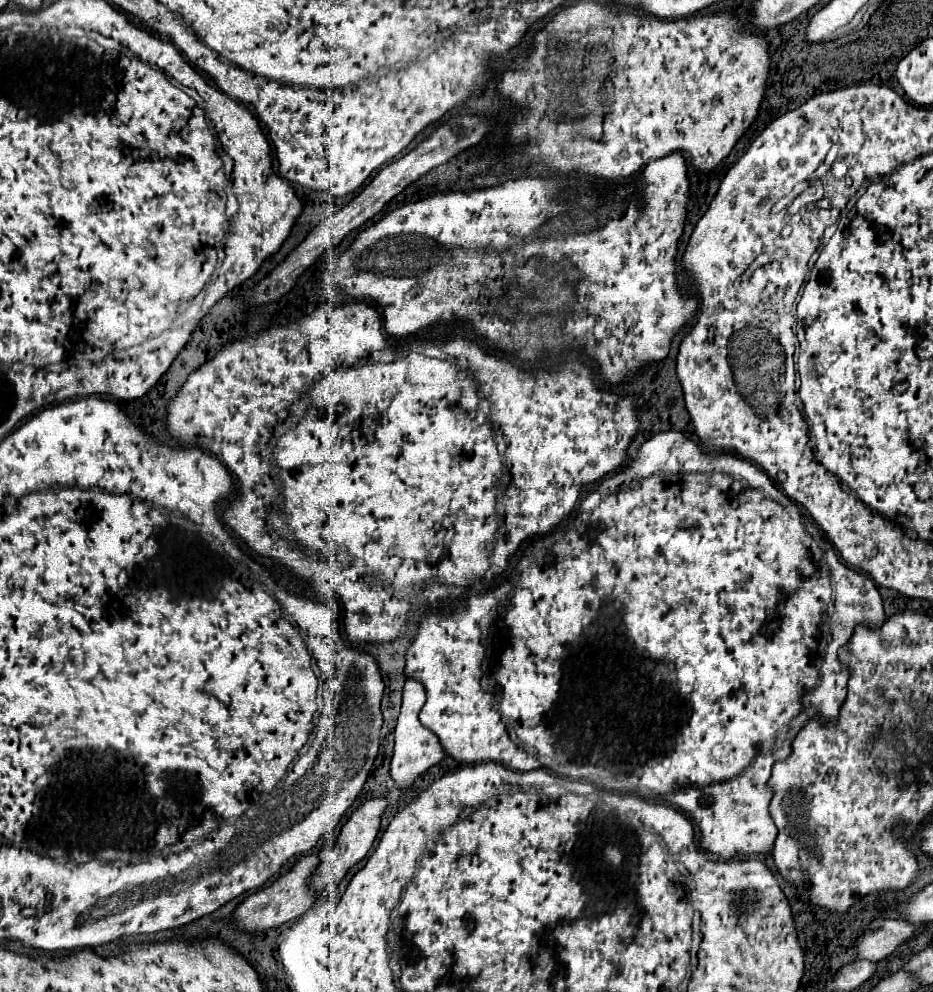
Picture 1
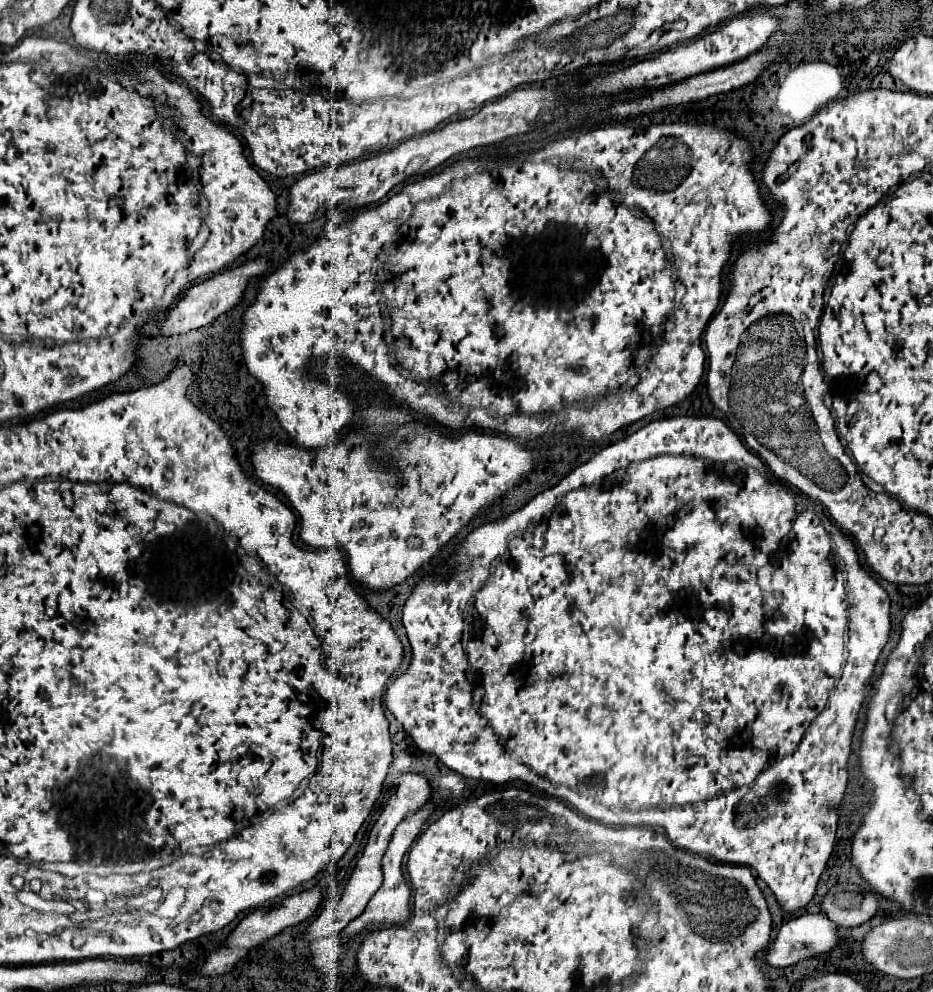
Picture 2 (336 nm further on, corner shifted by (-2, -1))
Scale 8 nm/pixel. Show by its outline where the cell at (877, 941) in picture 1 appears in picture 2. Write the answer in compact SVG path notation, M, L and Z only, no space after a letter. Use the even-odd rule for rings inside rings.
M802 914L798 918L792 918L788 920L774 944L770 944L768 952L766 952L766 962L772 964L772 966L792 966L792 964L798 964L800 960L808 960L808 958L816 958L820 954L828 954L830 950L834 950L836 946L842 944L842 938L838 936L838 926L826 916L826 914Z

